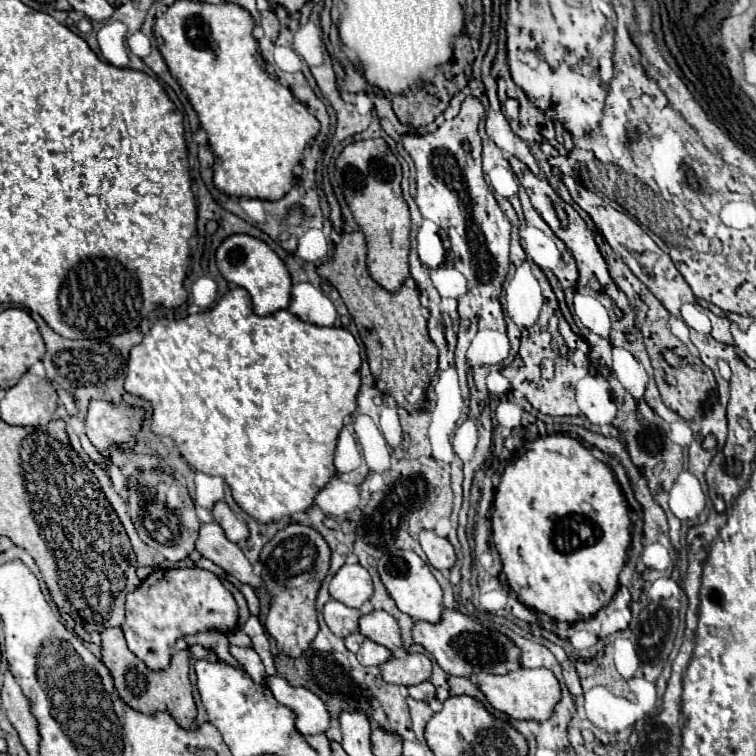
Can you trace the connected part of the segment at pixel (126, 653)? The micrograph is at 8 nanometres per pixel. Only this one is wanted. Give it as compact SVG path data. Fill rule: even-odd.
M106 628L102 632L102 662L110 670L110 676L114 680L114 686L120 694L120 698L132 708L142 714L152 712L168 712L182 728L192 728L196 720L196 706L192 700L192 686L188 680L190 670L190 658L192 654L188 650L180 650L172 656L170 668L162 672L148 670L142 660L138 660L126 646L124 634L120 628Z

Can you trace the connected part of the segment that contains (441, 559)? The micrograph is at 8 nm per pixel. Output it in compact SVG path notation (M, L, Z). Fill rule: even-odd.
M432 530L420 532L420 546L428 556L428 562L436 570L448 570L456 562L456 554L452 544L446 538L436 536Z

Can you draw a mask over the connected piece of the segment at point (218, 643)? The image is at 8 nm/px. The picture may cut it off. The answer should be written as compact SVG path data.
M208 630L208 632L194 634L194 636L186 636L184 640L186 640L188 644L198 644L198 646L202 646L202 648L208 648L208 650L216 652L216 656L218 656L220 660L224 660L226 664L232 664L234 668L238 668L238 660L230 656L230 652L228 652L228 646L230 646L230 644L228 644L228 638L226 638L222 632L212 632L212 630Z

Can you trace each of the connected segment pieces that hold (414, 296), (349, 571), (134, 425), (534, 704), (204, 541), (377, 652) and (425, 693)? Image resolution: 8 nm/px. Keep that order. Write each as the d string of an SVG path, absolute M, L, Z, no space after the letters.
M362 232L344 234L334 246L334 256L318 266L318 274L340 292L346 308L350 310L358 334L362 334L362 342L366 346L370 372L378 380L386 382L386 392L400 408L408 412L416 410L418 400L412 398L416 396L412 394L414 388L426 392L438 370L438 348L428 336L428 310L420 304L418 288L404 284L398 292L386 292L370 278L366 270L366 238Z
M344 564L330 580L328 592L334 600L360 608L372 596L372 578L360 564Z
M94 400L90 404L86 416L86 434L92 444L108 456L108 446L116 444L134 446L134 434L140 428L144 410L140 408L126 408L126 406L112 406L102 400Z
M518 668L504 676L492 676L480 672L474 680L494 710L516 720L546 720L550 718L552 708L560 700L560 684L556 676L546 668L534 668L534 670Z
M202 522L200 524L200 532L196 538L196 550L204 558L218 564L226 574L240 580L242 584L250 584L252 588L262 586L260 576L256 576L252 572L252 566L250 566L248 558L244 556L244 552L238 548L238 544L230 542L224 536L222 528L216 522Z
M364 640L364 644L360 646L356 656L362 666L380 666L386 660L390 660L390 650L372 640Z
M422 682L422 684L416 684L416 686L410 686L408 688L408 694L414 698L414 700L422 700L422 702L430 702L434 698L434 686L430 682Z

